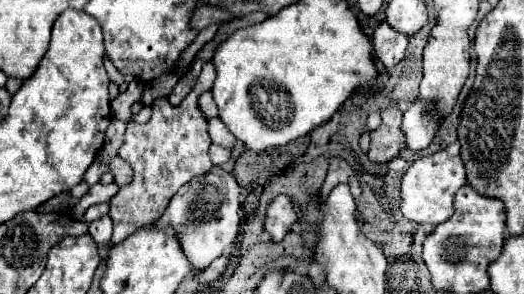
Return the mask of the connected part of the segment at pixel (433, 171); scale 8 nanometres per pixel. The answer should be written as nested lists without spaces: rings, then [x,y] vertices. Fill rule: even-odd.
[[[437,151],[427,157],[419,157],[401,179],[401,205],[399,211],[405,219],[415,223],[439,225],[453,213],[453,195],[465,185],[465,167],[461,157],[449,157],[447,151]]]

